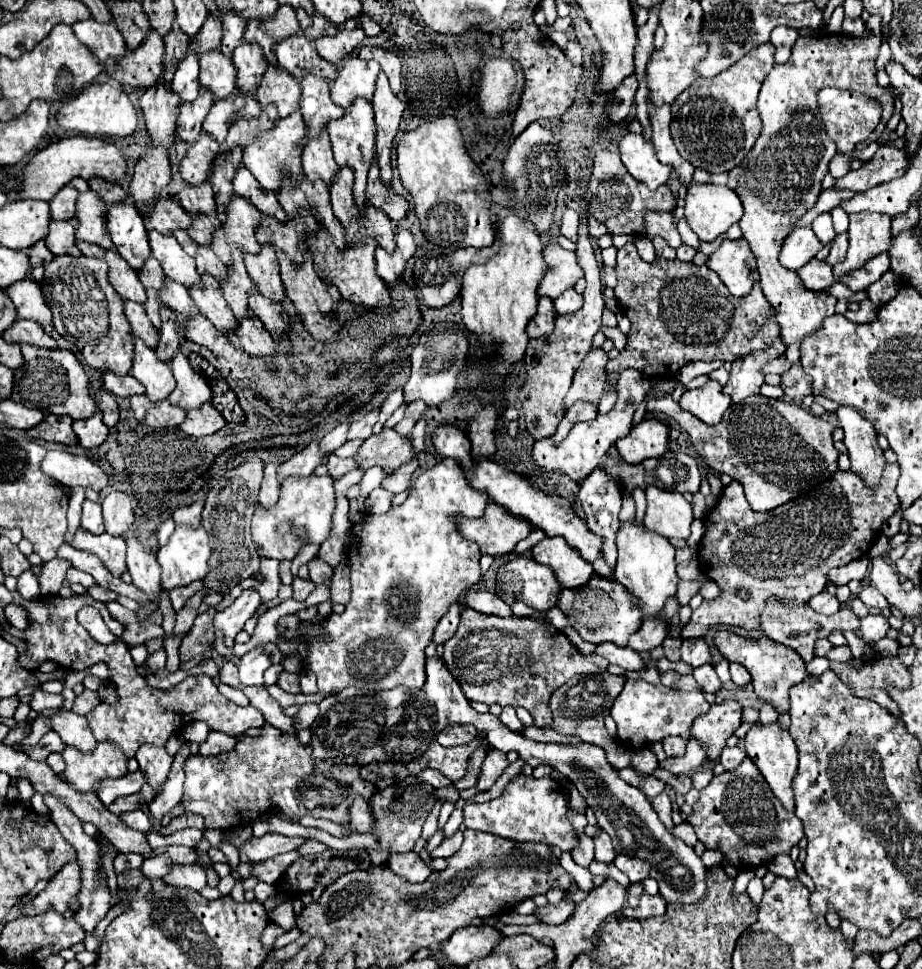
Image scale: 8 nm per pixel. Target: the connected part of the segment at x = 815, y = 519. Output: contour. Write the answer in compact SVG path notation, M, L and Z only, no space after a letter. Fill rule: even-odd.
M885 465L883 477L875 489L871 489L855 471L837 469L833 477L829 477L819 489L797 497L773 511L755 513L743 493L739 481L731 481L717 499L715 509L705 515L705 535L699 545L699 569L711 581L721 587L721 597L715 601L703 601L691 615L685 629L681 629L681 637L701 637L709 625L739 625L745 629L759 629L759 613L763 611L763 603L769 595L777 595L789 603L805 603L813 595L821 593L827 583L827 571L833 567L847 565L853 559L859 559L869 553L873 539L881 533L883 523L901 509L901 501L895 493L899 465ZM737 589L749 589L751 597L747 601L737 597Z

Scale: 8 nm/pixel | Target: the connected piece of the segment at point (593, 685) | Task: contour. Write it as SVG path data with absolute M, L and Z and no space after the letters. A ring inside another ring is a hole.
M605 671L601 675L577 675L551 695L551 711L553 715L559 715L553 717L551 727L561 735L577 735L581 741L603 747L607 751L609 763L617 769L631 767L631 751L607 735L603 719L609 715L609 709L615 703L615 697L619 697L623 685L625 677L617 677Z

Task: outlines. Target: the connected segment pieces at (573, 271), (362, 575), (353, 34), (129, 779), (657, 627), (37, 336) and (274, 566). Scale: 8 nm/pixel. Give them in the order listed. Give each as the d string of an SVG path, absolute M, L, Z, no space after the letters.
M549 243L543 249L543 259L547 263L547 271L537 289L541 297L547 295L557 299L559 293L573 287L583 277L583 269L575 261L575 251L567 251L557 243Z
M443 459L413 479L411 495L405 503L391 507L383 515L365 513L353 523L347 549L351 565L351 601L345 605L345 613L331 613L323 621L323 635L311 637L307 655L301 657L301 665L317 675L319 693L335 695L339 693L339 687L373 691L407 687L417 691L425 685L425 647L429 645L439 619L455 601L459 601L461 593L469 591L481 579L479 545L461 537L453 517L457 513L465 517L481 517L487 501L489 497L485 493L475 491L467 483L457 461Z
M339 29L335 37L319 37L319 41L315 41L315 49L325 61L337 63L343 57L347 57L353 49L357 49L363 37L365 37L363 29L353 29L353 31Z
M143 771L127 773L125 777L103 781L101 789L97 791L97 797L103 801L103 805L111 805L117 797L127 797L137 793L145 783L147 783L147 775L143 775Z
M669 597L665 601L663 611L659 615L655 615L655 617L645 619L643 625L641 625L641 629L633 637L629 637L629 643L627 645L631 649L635 649L637 653L651 651L651 649L659 647L663 643L663 639L667 637L667 633L669 633L671 619L677 613L679 613L679 601L677 601L677 597Z
M15 319L11 329L3 331L3 339L5 341L15 341L15 343L31 343L37 347L47 347L47 349L55 349L57 341L47 335L43 331L43 327L35 321L27 321L27 319Z
M261 557L261 569L259 569L259 585L255 585L255 589L259 591L263 601L271 601L277 597L277 589L281 585L279 579L279 561L277 559L269 559L269 557Z

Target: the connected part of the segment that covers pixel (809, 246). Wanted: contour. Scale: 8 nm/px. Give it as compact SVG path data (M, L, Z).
M801 227L795 229L783 243L781 251L779 251L779 261L783 267L797 271L801 269L805 263L809 263L817 251L823 247L823 243L815 237L811 227Z

